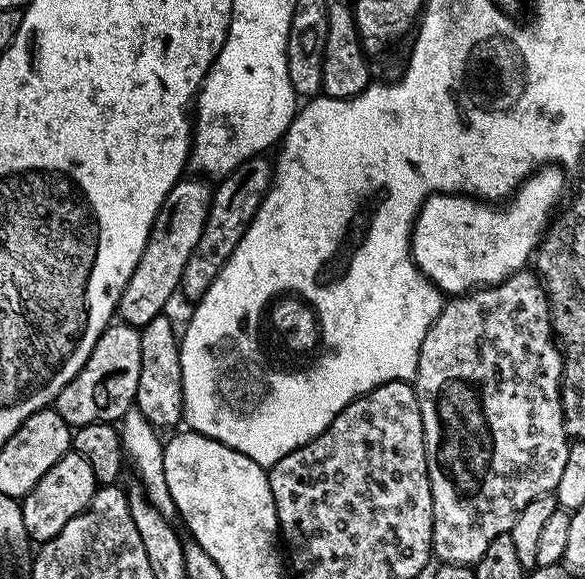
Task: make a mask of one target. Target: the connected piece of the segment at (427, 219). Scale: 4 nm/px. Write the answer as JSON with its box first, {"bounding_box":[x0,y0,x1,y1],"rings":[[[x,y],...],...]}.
{"bounding_box":[413,164,565,296],"rings":[[[556,164],[540,167],[517,187],[507,204],[490,204],[464,194],[431,194],[413,224],[414,264],[445,296],[496,286],[504,278],[526,269],[525,261],[534,257],[550,225],[549,209],[565,194],[565,174]]]}

